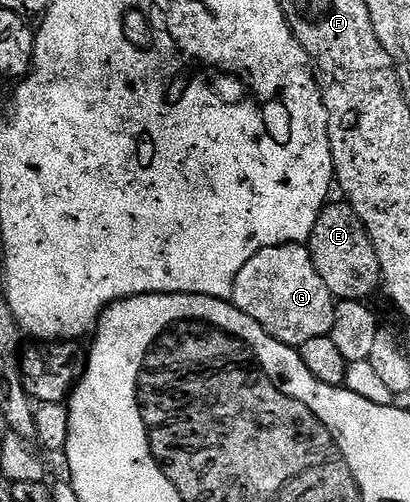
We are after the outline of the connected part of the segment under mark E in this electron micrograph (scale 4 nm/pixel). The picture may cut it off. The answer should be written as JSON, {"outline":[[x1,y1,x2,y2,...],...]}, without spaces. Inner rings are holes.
{"outline":[[328,203,312,227,308,248,324,287,328,287,331,297,338,301,366,301,382,285,382,268,376,255,376,247,349,203,334,205]]}

